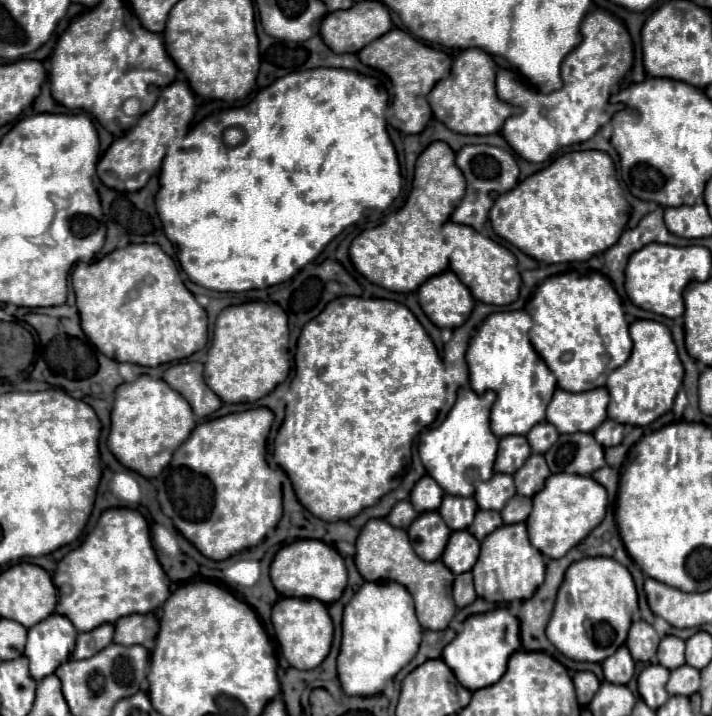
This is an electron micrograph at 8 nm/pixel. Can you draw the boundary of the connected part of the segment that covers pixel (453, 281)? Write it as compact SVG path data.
M451 269L425 281L417 289L417 295L425 315L441 329L463 325L475 305L473 295Z

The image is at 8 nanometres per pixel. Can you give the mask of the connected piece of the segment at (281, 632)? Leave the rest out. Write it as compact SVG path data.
M283 597L275 603L271 621L275 627L275 637L279 641L281 653L293 667L315 669L329 655L333 641L333 621L327 613L325 603L303 597Z

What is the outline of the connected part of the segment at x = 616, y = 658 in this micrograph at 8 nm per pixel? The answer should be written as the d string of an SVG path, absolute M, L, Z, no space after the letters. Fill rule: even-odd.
M621 645L621 649L617 649L617 653L613 653L613 657L607 657L603 661L605 681L625 685L633 677L633 673L635 673L635 661L625 645Z

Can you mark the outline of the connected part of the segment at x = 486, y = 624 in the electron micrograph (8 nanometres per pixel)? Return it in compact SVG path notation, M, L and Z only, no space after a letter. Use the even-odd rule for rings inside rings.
M505 607L495 611L477 613L463 621L463 631L443 649L443 661L453 669L455 677L469 691L489 687L501 679L507 669L509 657L521 647L519 641L519 619L513 617Z

